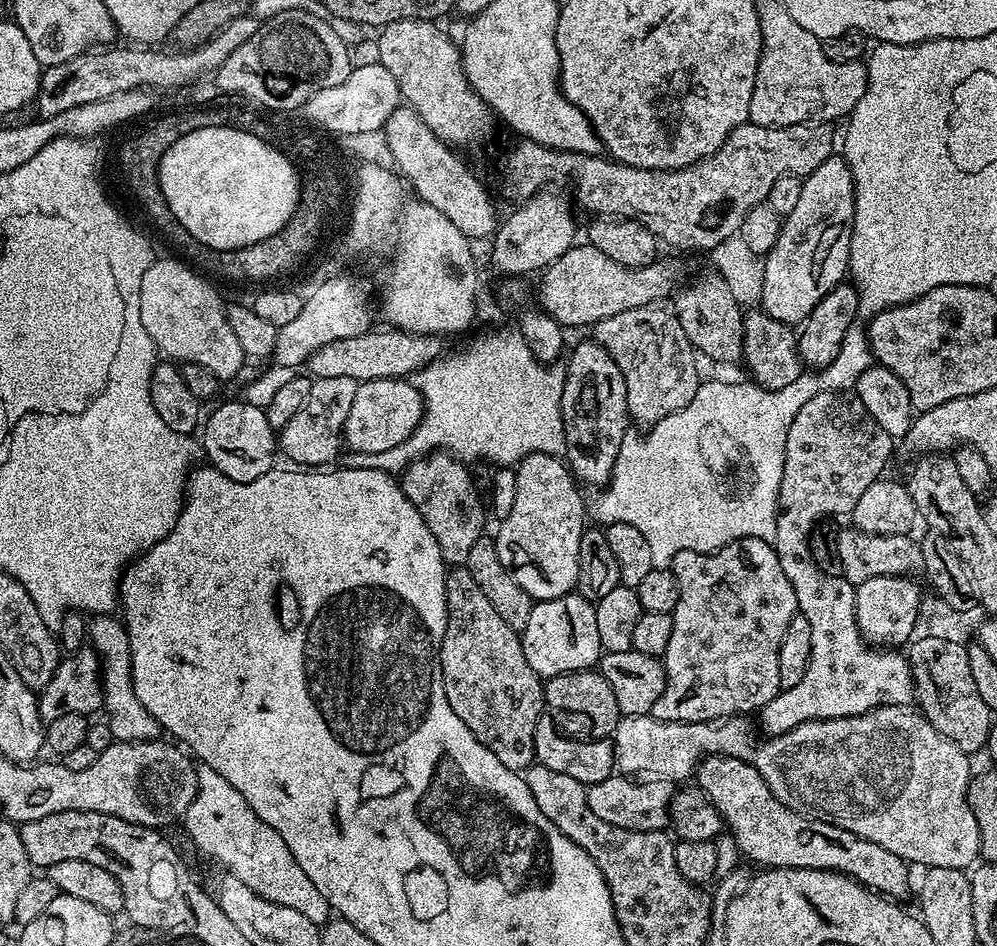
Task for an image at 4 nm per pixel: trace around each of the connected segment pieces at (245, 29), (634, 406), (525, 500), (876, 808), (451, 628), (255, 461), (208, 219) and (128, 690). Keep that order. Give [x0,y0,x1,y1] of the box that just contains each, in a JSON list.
[[34,14,261,117],[594,304,702,426],[494,454,586,601],[610,706,981,870],[438,566,545,773],[202,398,278,482],[159,126,302,254],[88,614,162,742]]

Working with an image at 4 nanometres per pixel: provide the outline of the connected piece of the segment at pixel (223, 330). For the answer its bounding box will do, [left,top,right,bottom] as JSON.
[140,259,246,382]

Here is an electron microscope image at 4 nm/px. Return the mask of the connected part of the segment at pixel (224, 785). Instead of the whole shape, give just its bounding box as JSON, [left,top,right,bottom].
[182,766,330,925]

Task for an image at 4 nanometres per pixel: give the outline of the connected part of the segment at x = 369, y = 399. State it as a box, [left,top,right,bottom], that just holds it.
[343,379,424,454]

